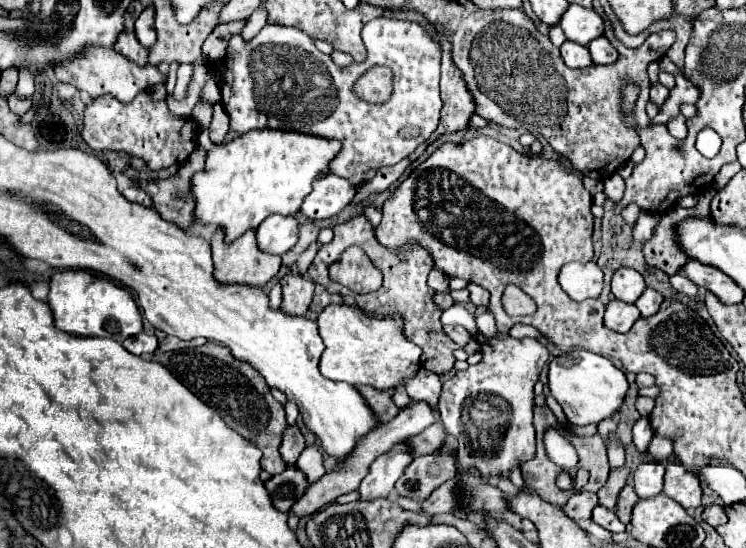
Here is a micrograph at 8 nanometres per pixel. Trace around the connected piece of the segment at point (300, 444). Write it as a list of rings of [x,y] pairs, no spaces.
[[[288,426],[282,434],[282,446],[280,446],[280,454],[282,454],[282,460],[290,466],[290,464],[296,464],[300,452],[306,448],[304,444],[304,436],[300,432],[298,426]]]

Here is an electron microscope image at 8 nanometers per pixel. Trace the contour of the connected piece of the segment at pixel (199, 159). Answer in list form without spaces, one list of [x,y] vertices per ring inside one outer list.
[[[198,146],[174,176],[140,184],[152,196],[156,212],[180,228],[190,228],[194,224],[194,198],[190,196],[190,178],[204,168],[204,158],[206,150]]]

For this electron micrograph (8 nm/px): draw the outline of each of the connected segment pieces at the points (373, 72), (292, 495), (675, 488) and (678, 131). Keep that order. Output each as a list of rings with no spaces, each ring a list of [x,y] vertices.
[[[370,68],[356,84],[356,94],[366,102],[386,102],[392,94],[392,72],[388,68]]]
[[[284,470],[282,474],[276,474],[266,482],[274,506],[282,512],[290,510],[290,506],[304,494],[306,486],[308,482],[304,480],[304,474],[300,470]]]
[[[668,464],[666,476],[664,476],[664,494],[674,498],[678,504],[682,504],[686,510],[694,510],[700,506],[702,488],[700,480],[694,472],[682,468],[682,464]]]
[[[678,116],[678,118],[670,120],[668,130],[670,130],[670,134],[672,134],[676,140],[684,140],[684,138],[686,138],[686,134],[688,134],[688,128],[686,128],[686,118],[684,118],[684,116]]]

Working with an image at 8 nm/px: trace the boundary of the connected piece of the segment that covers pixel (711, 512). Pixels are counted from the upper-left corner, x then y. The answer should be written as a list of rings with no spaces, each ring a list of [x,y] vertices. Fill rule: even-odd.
[[[718,504],[706,506],[702,518],[704,518],[708,524],[712,524],[712,526],[718,526],[718,524],[726,524],[726,522],[728,522],[726,512],[724,512],[724,506],[718,506]]]

